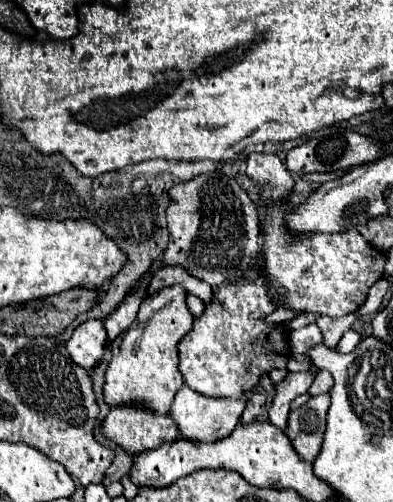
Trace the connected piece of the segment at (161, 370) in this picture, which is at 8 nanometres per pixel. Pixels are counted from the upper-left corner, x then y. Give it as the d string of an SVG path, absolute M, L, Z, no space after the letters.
M167 286L141 302L135 322L111 344L111 362L103 388L107 404L143 404L155 414L165 414L171 408L175 394L183 386L177 344L195 320L185 302L187 294L183 286Z

